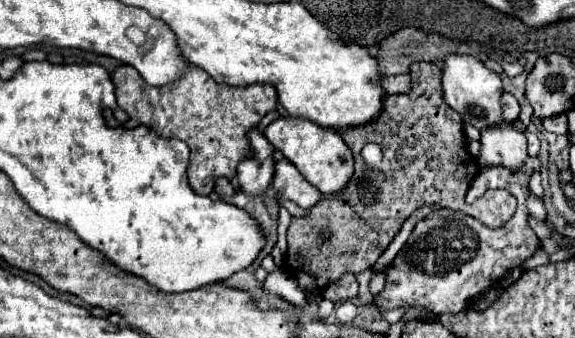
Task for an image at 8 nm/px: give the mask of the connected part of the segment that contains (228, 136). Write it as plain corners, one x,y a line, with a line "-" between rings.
118,65
112,73
112,81
114,81
114,87
116,87
118,107
124,109
126,115
128,115
128,121
122,123
122,125
126,125
128,129
138,127
138,125
146,125
154,133
158,133
160,137
166,137
166,139
176,137
190,147
188,179
190,179
192,189
198,195
208,195
212,191
216,179
220,179
220,177
226,177
226,179
236,177
238,163
242,159
250,157
250,153
252,153
248,133
254,127
258,127
258,123
262,121
262,117
268,111
276,109
276,89
272,85
250,85
250,87
244,87
244,89
236,89
236,87
230,87
230,85
216,83
200,67
192,67
190,71
186,71
186,75
182,75
180,83
172,83
170,87
158,87
158,89
144,83
144,79
138,75
138,71
134,71
134,67
130,67
130,65

